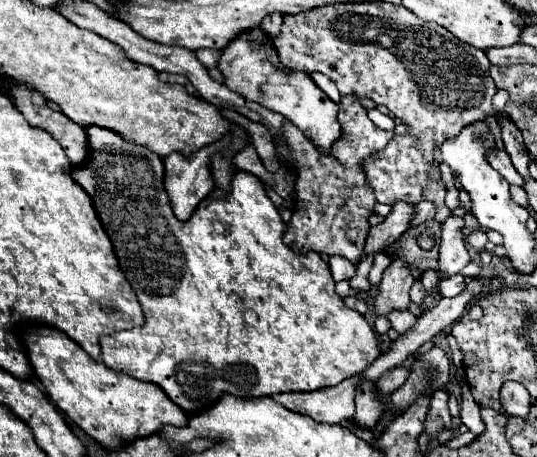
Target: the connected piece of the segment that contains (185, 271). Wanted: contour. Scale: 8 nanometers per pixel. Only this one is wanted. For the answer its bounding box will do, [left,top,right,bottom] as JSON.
[72,126,380,414]

